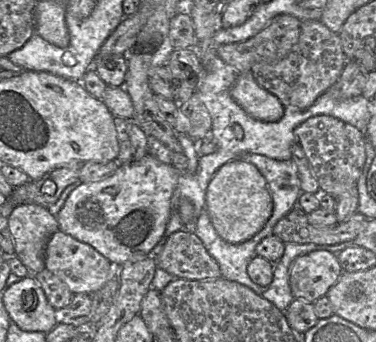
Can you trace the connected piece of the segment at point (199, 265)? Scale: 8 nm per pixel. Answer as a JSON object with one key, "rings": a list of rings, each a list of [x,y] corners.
{"rings":[[[192,229],[172,233],[155,257],[155,262],[157,267],[174,278],[207,280],[221,277],[218,263],[206,251]]]}

